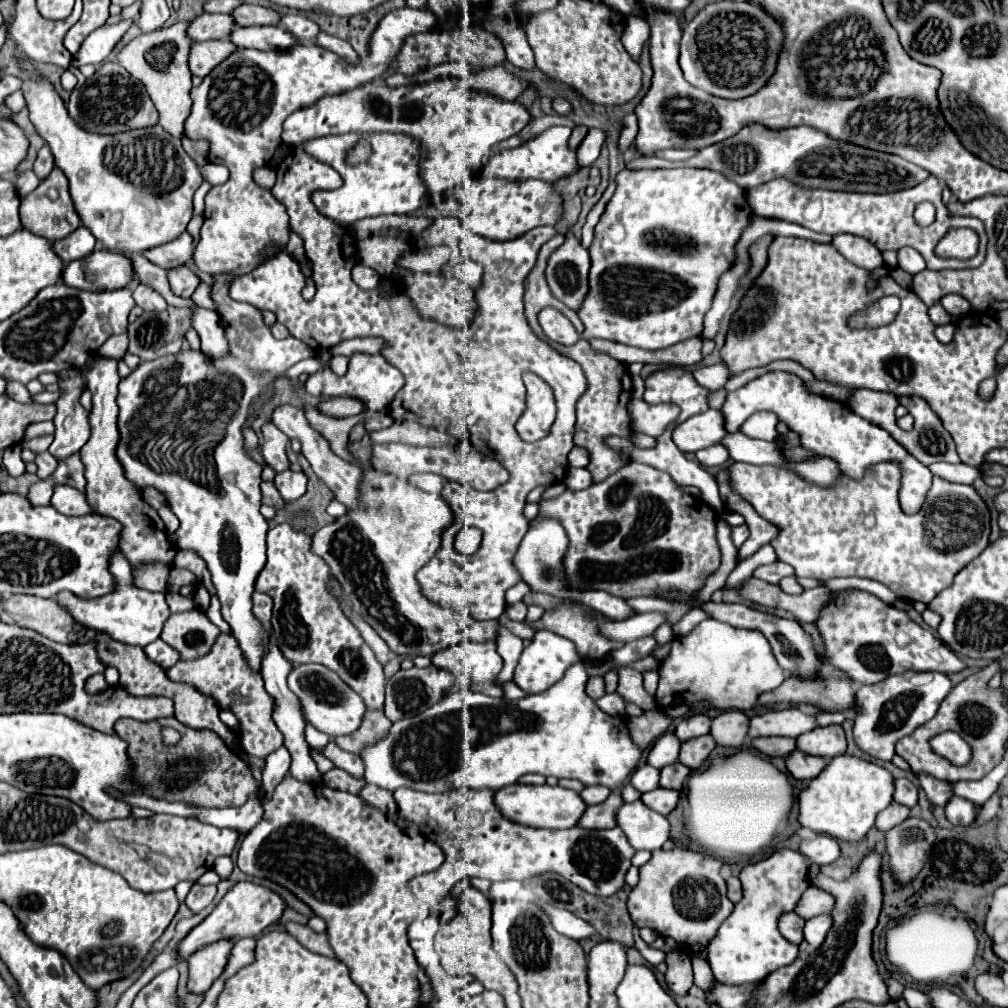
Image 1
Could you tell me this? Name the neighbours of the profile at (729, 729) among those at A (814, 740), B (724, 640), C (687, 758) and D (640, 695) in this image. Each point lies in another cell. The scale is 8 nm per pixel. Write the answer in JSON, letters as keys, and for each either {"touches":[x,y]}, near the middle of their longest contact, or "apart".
{"A":"apart","B":{"touches":[734,708]},"C":{"touches":[713,738]},"D":"apart"}

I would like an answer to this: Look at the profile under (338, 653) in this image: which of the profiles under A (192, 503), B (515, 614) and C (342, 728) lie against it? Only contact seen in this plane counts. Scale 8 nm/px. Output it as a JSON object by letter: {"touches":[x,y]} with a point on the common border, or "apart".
{"A":{"touches":[265,561]},"B":"apart","C":{"touches":[339,678]}}

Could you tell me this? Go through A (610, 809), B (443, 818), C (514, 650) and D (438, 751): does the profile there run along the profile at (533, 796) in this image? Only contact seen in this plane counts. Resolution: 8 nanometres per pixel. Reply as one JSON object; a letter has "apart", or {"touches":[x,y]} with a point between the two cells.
{"A":{"touches":[582,816]},"B":{"touches":[526,824]},"C":"apart","D":{"touches":[505,786]}}

